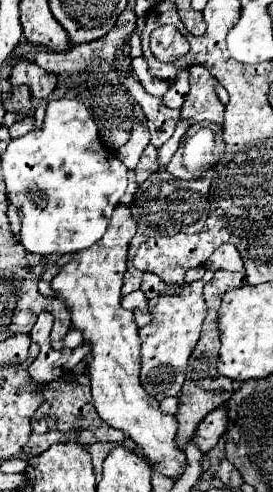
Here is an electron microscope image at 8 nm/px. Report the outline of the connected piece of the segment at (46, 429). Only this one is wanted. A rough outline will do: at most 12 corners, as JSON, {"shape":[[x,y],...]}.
{"shape":[[89,378],[43,384],[23,448],[37,456],[79,432],[77,442],[123,442],[99,418]]}

